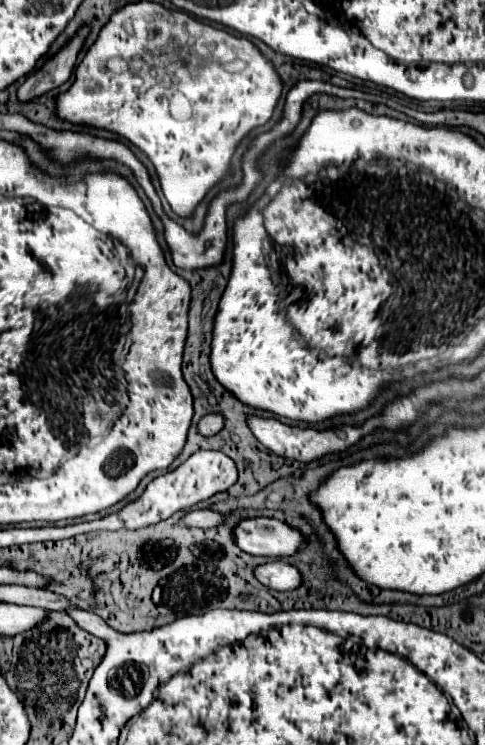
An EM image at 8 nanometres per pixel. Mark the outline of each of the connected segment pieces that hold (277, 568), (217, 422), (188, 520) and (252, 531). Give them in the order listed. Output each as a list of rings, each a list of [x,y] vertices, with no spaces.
[[[270,562],[270,564],[260,564],[254,568],[254,576],[258,582],[272,590],[294,590],[300,586],[302,578],[300,572],[284,562]]]
[[[208,414],[208,416],[204,416],[200,420],[198,432],[202,436],[214,436],[214,434],[218,434],[222,430],[222,426],[224,426],[224,420],[222,420],[220,414]]]
[[[194,510],[194,512],[188,512],[180,524],[182,526],[188,526],[188,528],[210,528],[210,526],[216,526],[220,524],[222,516],[218,512],[212,512],[212,510]]]
[[[244,518],[232,528],[232,538],[246,554],[292,556],[304,542],[302,534],[274,518]]]

